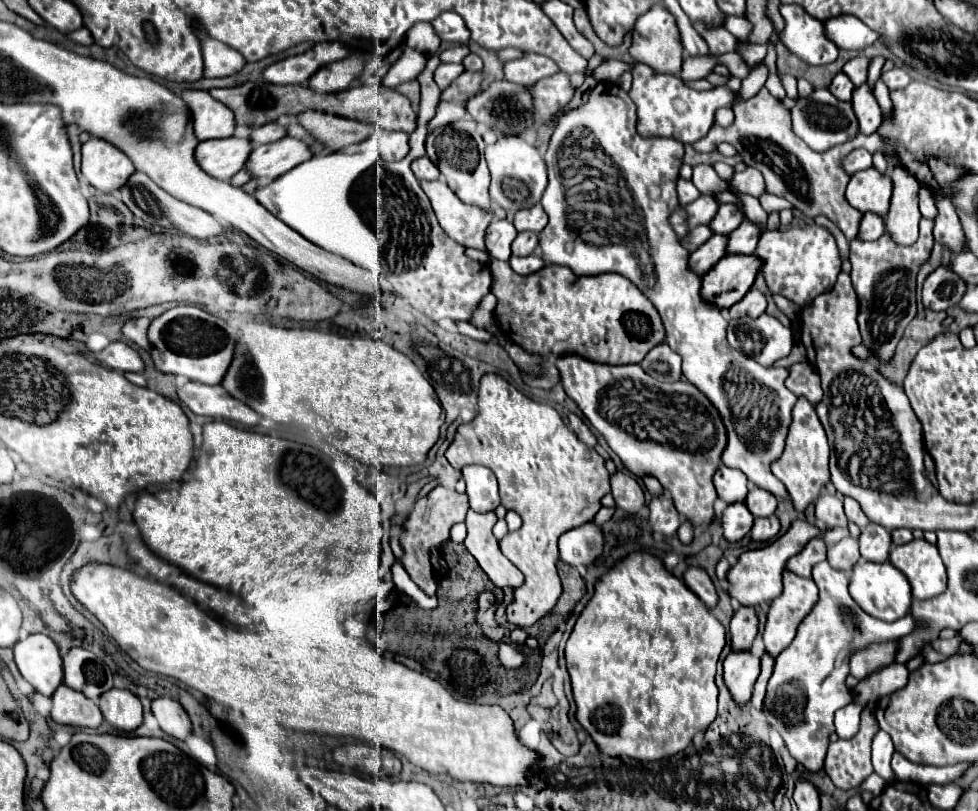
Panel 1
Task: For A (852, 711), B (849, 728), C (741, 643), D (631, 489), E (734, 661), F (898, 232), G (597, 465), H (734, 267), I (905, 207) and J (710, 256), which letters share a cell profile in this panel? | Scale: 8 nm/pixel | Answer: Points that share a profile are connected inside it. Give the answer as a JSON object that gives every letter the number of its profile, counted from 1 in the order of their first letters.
{"A":1,"B":1,"C":2,"D":3,"E":4,"F":5,"G":6,"H":7,"I":5,"J":8}

